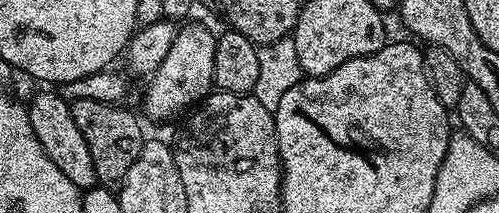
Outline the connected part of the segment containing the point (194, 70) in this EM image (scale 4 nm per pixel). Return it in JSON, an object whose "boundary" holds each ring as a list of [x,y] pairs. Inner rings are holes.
{"boundary":[[[186,22],[175,31],[172,50],[168,50],[164,62],[149,77],[146,88],[146,112],[154,120],[174,120],[178,115],[189,113],[199,102],[206,99],[214,88],[214,75],[212,74],[212,62],[216,58],[216,36],[210,33],[202,24],[190,24]]]}

